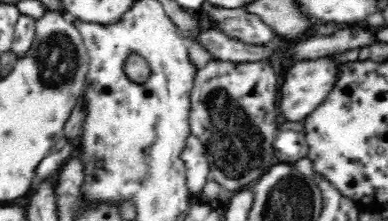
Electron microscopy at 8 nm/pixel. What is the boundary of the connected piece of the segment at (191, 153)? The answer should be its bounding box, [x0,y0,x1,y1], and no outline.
[181,134,209,198]

